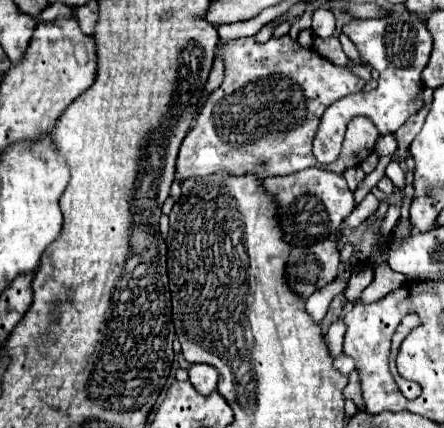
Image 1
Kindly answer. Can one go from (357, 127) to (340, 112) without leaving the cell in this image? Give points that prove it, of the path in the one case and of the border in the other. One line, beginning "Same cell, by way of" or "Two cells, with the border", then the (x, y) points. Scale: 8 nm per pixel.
Two cells, with the border (336, 161), (340, 155), (340, 145), (344, 141), (348, 123), (353, 118), (364, 116), (370, 119), (371, 123), (375, 124), (379, 136)

